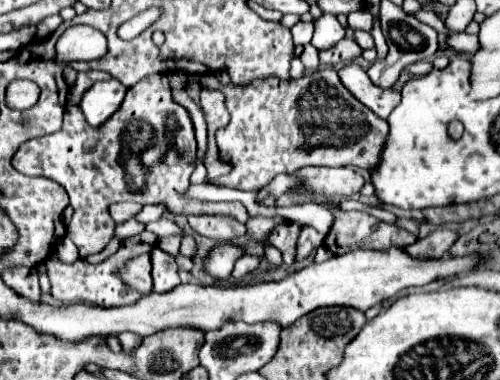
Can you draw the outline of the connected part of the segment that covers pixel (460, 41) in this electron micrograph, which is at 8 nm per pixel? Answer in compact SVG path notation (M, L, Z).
M466 32L448 38L448 44L450 44L452 48L456 48L456 50L468 52L470 56L480 50L480 48L478 48L478 46L480 46L480 44L478 44L478 38L476 38L476 36L470 36L470 34L466 34Z

